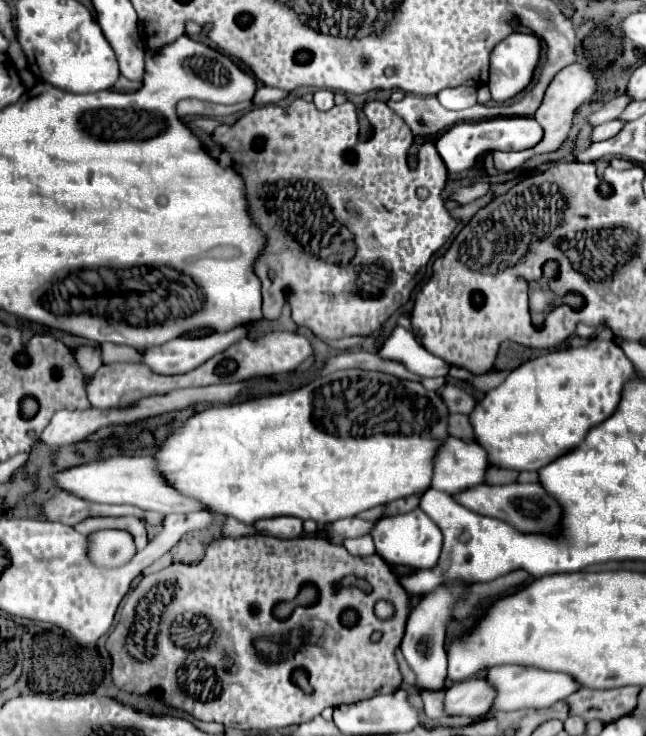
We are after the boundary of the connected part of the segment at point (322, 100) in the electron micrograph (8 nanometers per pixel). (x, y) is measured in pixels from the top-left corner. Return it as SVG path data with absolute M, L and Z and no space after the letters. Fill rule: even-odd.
M316 90L314 92L314 104L318 110L330 110L334 106L334 92L332 90Z

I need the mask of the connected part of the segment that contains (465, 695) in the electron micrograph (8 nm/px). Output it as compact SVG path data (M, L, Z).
M472 678L450 686L444 694L446 716L480 716L492 706L494 690L486 680Z

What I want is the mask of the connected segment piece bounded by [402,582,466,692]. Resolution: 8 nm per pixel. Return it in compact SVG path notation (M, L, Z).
M454 582L452 586L440 586L440 590L434 590L426 596L422 596L420 604L414 608L414 612L408 618L406 634L402 640L402 654L416 674L416 688L418 690L430 690L438 692L446 688L446 650L444 650L444 640L446 640L446 624L452 620L450 612L452 606L458 598L462 598L466 590L464 582Z

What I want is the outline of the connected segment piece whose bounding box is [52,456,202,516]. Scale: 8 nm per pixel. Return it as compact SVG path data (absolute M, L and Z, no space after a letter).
M110 456L102 460L94 460L82 466L74 466L62 472L56 472L52 476L54 484L60 490L66 490L72 496L84 498L88 502L100 502L100 504L130 504L138 506L142 510L154 510L160 514L172 514L172 512L188 512L188 510L202 510L198 502L192 502L190 498L184 498L172 486L160 478L156 472L154 460L150 456Z

